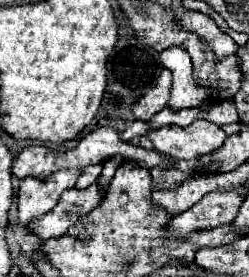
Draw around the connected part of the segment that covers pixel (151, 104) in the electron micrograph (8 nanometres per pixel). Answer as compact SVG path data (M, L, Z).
M162 69L156 83L132 105L134 117L142 119L142 121L148 121L152 115L162 111L168 103L168 97L170 97L170 83L172 83L170 71Z

